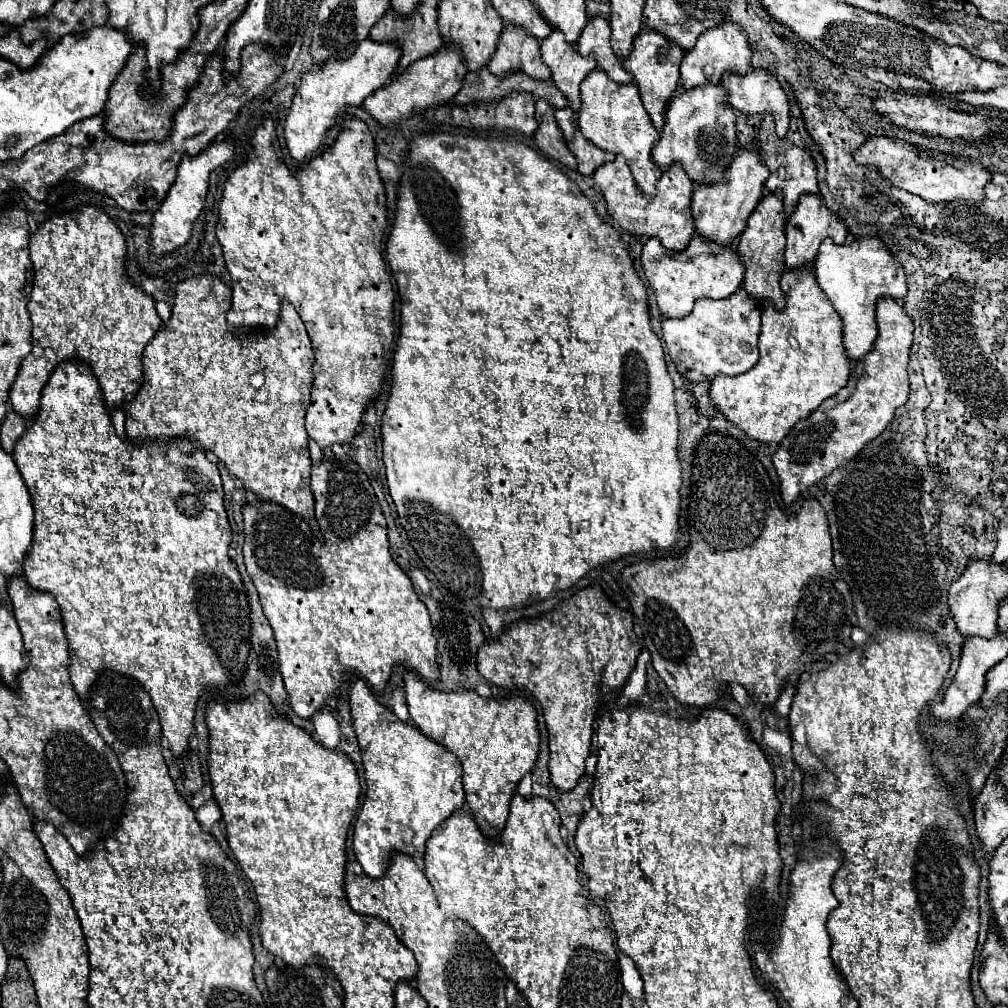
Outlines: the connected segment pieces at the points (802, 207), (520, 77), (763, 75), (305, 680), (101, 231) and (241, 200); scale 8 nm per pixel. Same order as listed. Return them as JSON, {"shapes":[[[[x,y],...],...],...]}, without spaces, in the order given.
{"shapes":[[[[803,194],[803,196],[799,198],[799,202],[797,202],[797,206],[795,206],[795,210],[793,210],[793,214],[791,214],[789,220],[787,220],[785,232],[787,232],[785,264],[787,264],[789,268],[801,268],[801,266],[805,266],[805,264],[811,264],[811,262],[815,260],[815,256],[817,256],[819,244],[821,244],[827,236],[833,238],[837,244],[843,244],[845,238],[847,238],[847,226],[845,226],[845,222],[825,206],[825,202],[823,202],[823,198],[821,198],[819,194],[807,194],[807,196]]],[[[481,68],[477,72],[469,72],[465,76],[463,88],[459,90],[459,94],[455,96],[457,104],[469,104],[469,102],[491,102],[491,100],[501,100],[503,96],[507,96],[509,92],[529,92],[535,94],[537,98],[545,98],[549,100],[549,90],[551,90],[551,104],[555,108],[565,108],[569,106],[569,100],[557,90],[557,86],[553,86],[553,80],[549,82],[541,82],[541,80],[531,80],[527,74],[521,72],[513,72],[513,74],[505,74],[501,78],[489,74],[487,68]]],[[[753,68],[745,76],[723,74],[723,88],[729,92],[729,104],[741,114],[771,112],[777,134],[783,138],[789,126],[789,100],[773,74],[763,68]]],[[[327,452],[323,456],[323,460],[319,464],[313,464],[311,466],[311,490],[315,494],[315,518],[319,522],[319,528],[321,528],[321,534],[323,534],[323,542],[319,542],[307,522],[301,518],[301,516],[295,516],[293,512],[287,512],[283,510],[283,506],[279,504],[273,504],[269,500],[257,500],[257,502],[245,502],[243,504],[243,534],[245,534],[245,542],[243,542],[243,556],[245,556],[245,568],[247,568],[247,574],[251,576],[251,582],[255,584],[257,592],[259,592],[259,600],[261,600],[261,606],[263,606],[263,612],[273,628],[273,634],[275,634],[275,640],[277,640],[277,652],[279,652],[279,670],[283,674],[283,684],[285,684],[285,690],[289,694],[289,702],[293,706],[293,710],[301,716],[301,718],[311,718],[317,710],[321,708],[327,708],[329,706],[329,700],[331,700],[331,692],[339,692],[341,688],[341,682],[343,682],[343,676],[361,676],[367,684],[371,684],[373,690],[381,692],[387,682],[389,682],[389,676],[391,676],[391,668],[399,662],[409,662],[409,668],[413,672],[419,672],[423,674],[421,678],[425,680],[435,680],[439,678],[439,664],[437,664],[437,642],[435,642],[435,636],[433,636],[433,626],[431,626],[431,620],[429,620],[429,614],[427,614],[427,608],[425,604],[419,600],[419,596],[415,594],[413,590],[413,584],[411,584],[411,578],[393,562],[391,554],[389,554],[389,540],[387,540],[387,526],[385,526],[385,516],[381,512],[381,506],[375,498],[375,492],[373,492],[373,486],[367,478],[367,474],[361,470],[361,466],[355,462],[355,460],[347,460],[347,462],[341,462],[335,454]]],[[[83,206],[81,210],[67,212],[63,216],[53,216],[45,220],[31,236],[29,242],[31,262],[35,270],[33,292],[29,298],[29,314],[33,322],[31,332],[31,354],[23,358],[13,388],[9,390],[13,410],[25,418],[33,418],[39,410],[41,390],[47,384],[55,366],[63,360],[83,360],[91,366],[97,376],[107,406],[119,406],[129,392],[139,392],[143,384],[141,354],[147,342],[155,336],[161,326],[159,314],[155,310],[155,300],[141,290],[135,282],[127,278],[127,246],[117,224],[107,216],[105,210],[97,206]]],[[[265,116],[251,138],[251,146],[247,162],[229,174],[219,202],[217,240],[233,288],[233,304],[227,312],[227,322],[233,328],[273,328],[281,300],[289,300],[297,308],[315,350],[311,404],[307,408],[305,428],[321,448],[331,448],[357,434],[361,412],[381,390],[393,344],[395,294],[381,256],[387,210],[383,182],[375,164],[375,144],[363,120],[345,116],[333,146],[311,158],[293,174],[283,162],[275,120]]]]}

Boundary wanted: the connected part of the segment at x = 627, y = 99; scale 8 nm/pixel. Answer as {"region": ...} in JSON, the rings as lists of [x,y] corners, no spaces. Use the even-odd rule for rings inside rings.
{"region":[[[595,68],[581,82],[581,102],[579,126],[583,136],[607,152],[623,154],[631,164],[631,174],[637,180],[639,188],[645,194],[653,194],[657,180],[663,174],[663,170],[655,166],[651,158],[651,148],[659,140],[659,132],[643,108],[637,84],[617,86],[617,82],[613,82],[601,68]]]}

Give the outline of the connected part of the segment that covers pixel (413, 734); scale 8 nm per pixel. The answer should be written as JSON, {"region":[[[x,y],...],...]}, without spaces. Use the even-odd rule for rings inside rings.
{"region":[[[359,678],[351,682],[349,708],[353,730],[359,740],[365,770],[365,802],[355,820],[353,850],[371,878],[381,878],[389,854],[399,850],[423,866],[425,842],[431,832],[465,802],[461,784],[461,762],[453,752],[425,736],[413,722],[399,720],[393,710],[377,702],[375,694]]]}

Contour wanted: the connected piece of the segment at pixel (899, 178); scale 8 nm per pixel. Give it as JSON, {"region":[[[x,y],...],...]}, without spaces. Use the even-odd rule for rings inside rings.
{"region":[[[871,136],[853,156],[857,164],[877,166],[893,186],[917,194],[927,202],[951,202],[951,200],[981,202],[985,198],[985,184],[991,180],[991,174],[981,166],[981,162],[973,162],[971,158],[965,156],[961,158],[943,152],[923,150],[899,138]]]}

